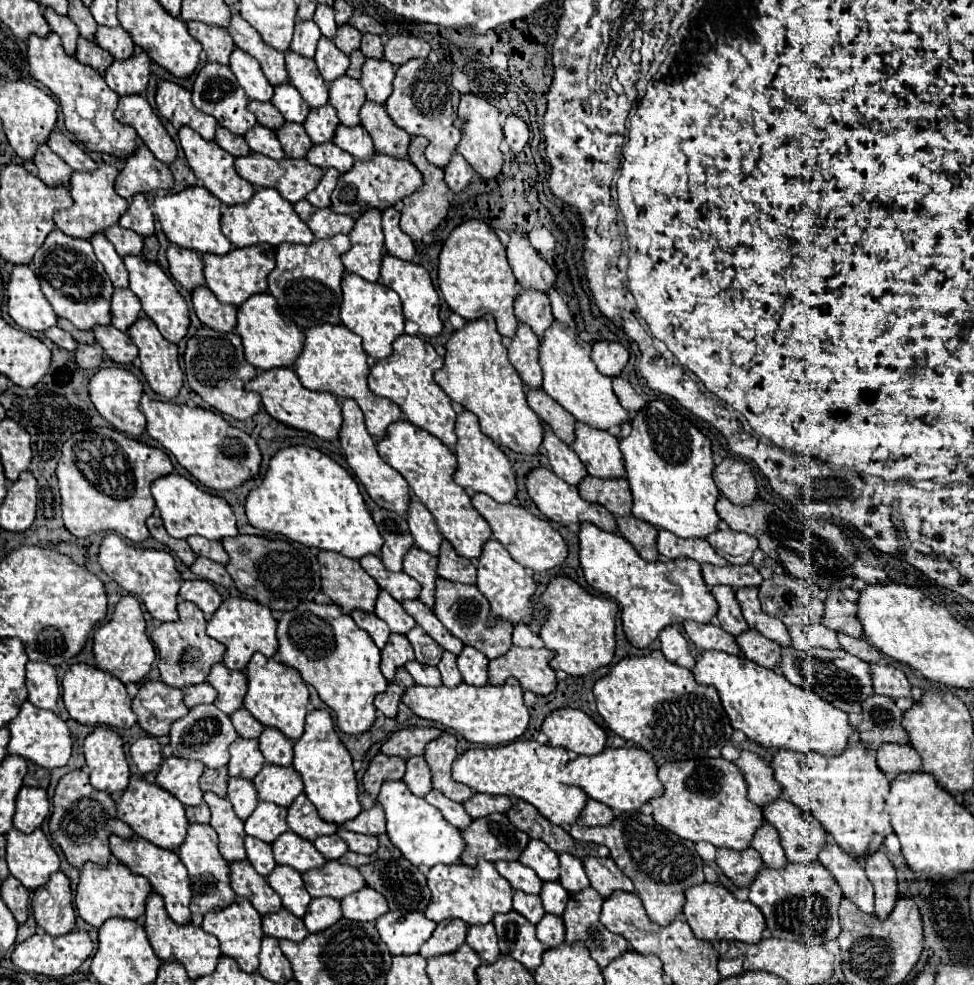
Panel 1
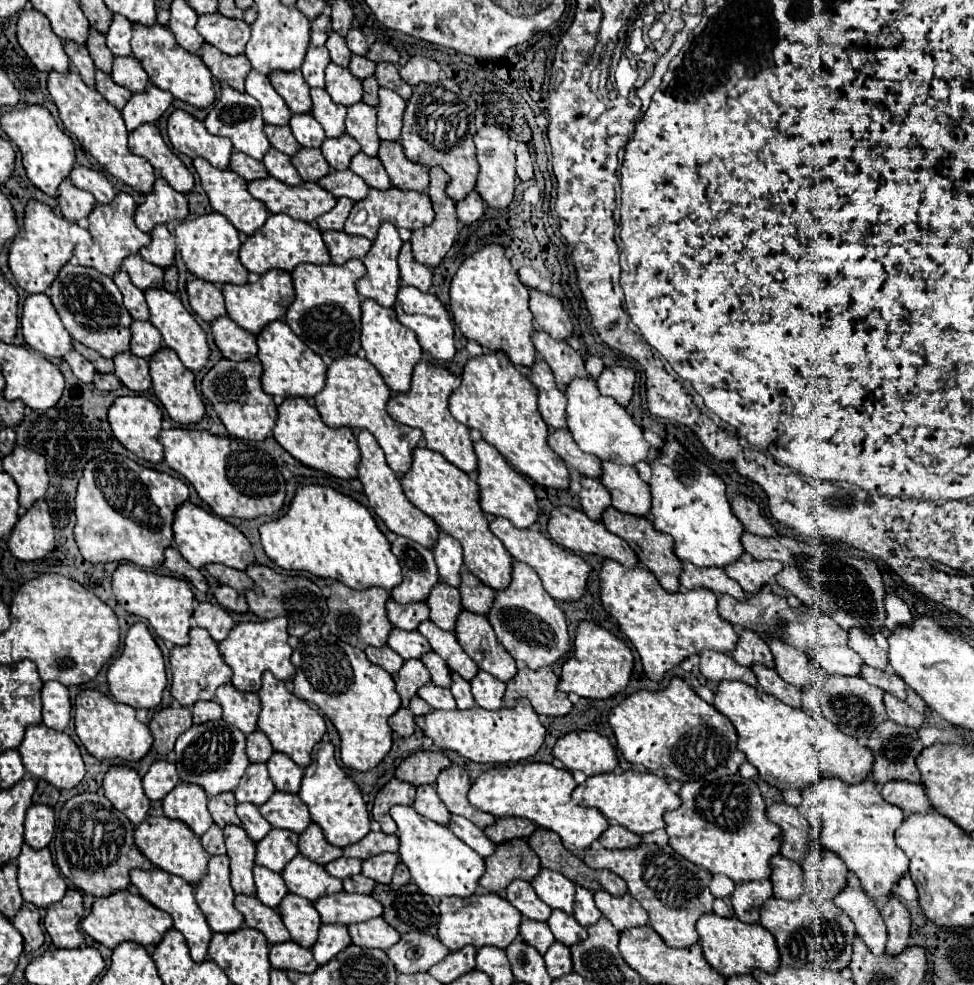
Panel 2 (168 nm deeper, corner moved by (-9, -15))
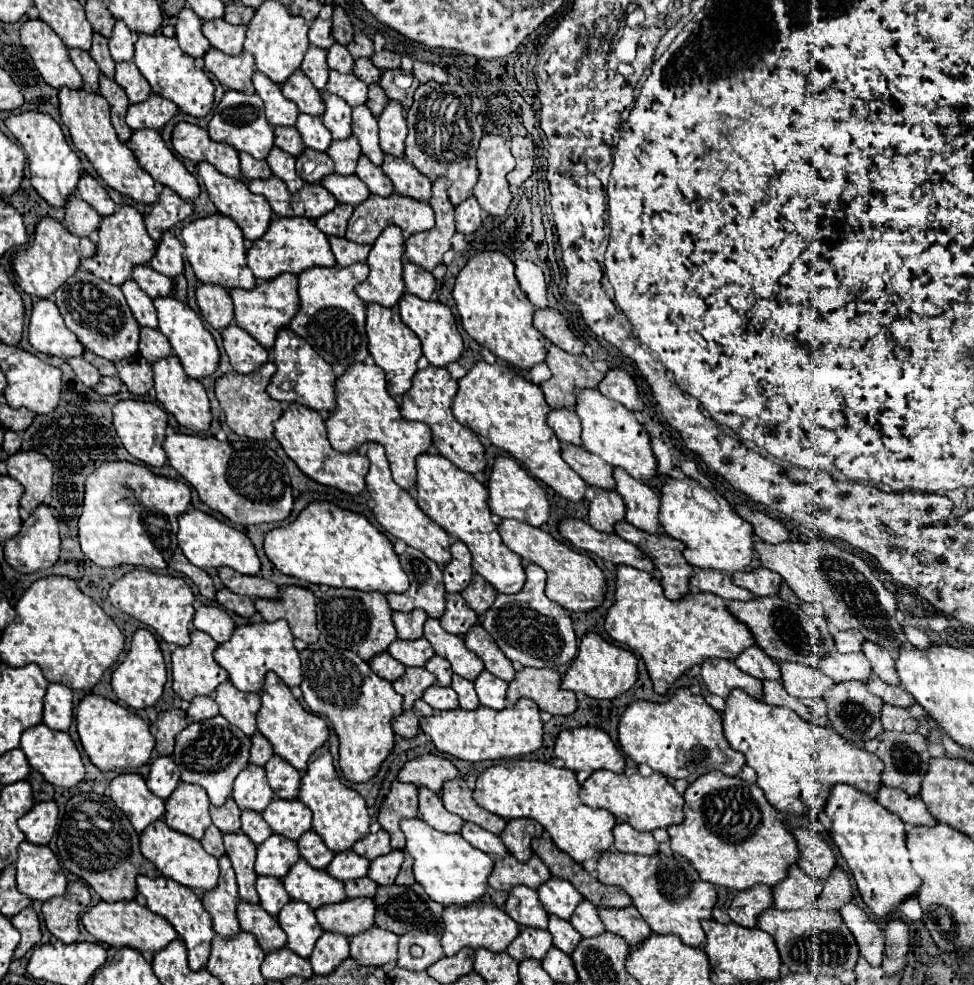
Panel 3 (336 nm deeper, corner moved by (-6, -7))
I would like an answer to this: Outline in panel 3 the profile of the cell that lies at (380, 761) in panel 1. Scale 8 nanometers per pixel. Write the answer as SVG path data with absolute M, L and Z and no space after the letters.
M394 780L388 796L384 798L384 802L380 806L378 822L390 834L392 848L404 848L404 834L402 834L398 822L402 818L418 816L418 808L416 808L418 796L416 796L416 792L418 792L416 784L402 784L402 782Z

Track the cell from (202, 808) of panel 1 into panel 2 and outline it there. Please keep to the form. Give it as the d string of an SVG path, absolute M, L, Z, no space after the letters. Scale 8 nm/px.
M213 824L213 826L203 834L201 844L203 844L203 848L207 850L207 854L211 854L211 856L219 856L219 854L225 854L225 852L227 852L227 850L225 850L225 842L223 842L223 830L221 830L217 824Z

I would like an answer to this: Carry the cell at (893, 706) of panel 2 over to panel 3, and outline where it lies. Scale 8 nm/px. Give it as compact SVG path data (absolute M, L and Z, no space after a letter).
M892 704L882 706L882 726L884 730L898 730L898 732L916 732L918 722L908 714L908 710Z

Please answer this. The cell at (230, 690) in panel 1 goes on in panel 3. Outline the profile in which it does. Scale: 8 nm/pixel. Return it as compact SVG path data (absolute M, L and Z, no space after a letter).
M230 680L222 682L214 696L220 714L234 726L238 726L246 736L252 736L256 732L256 712L260 708L260 694L252 692L240 692Z

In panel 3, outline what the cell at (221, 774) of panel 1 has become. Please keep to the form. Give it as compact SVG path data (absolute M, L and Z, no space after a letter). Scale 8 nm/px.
M228 798L222 806L210 806L212 824L222 832L238 832L240 830L240 808Z

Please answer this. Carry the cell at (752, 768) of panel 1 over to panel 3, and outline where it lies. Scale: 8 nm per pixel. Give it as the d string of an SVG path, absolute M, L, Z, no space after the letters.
M794 828L792 834L798 842L798 852L800 852L800 858L796 864L806 874L810 874L818 880L826 880L836 864L834 852L828 846L828 842L822 840L816 832L806 830L806 828Z

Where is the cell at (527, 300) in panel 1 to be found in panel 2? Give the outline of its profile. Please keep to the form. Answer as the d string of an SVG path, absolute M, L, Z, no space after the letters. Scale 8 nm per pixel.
M535 332L533 344L535 344L539 356L543 356L543 360L553 370L555 382L559 386L565 388L571 380L575 380L575 378L587 378L589 376L587 370L585 370L583 358L567 342L553 340L545 332Z

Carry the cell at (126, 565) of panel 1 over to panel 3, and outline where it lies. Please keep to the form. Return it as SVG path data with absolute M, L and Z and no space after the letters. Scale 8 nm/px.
M134 568L132 572L124 574L112 584L108 596L118 610L154 628L156 634L162 636L162 640L172 642L176 646L190 644L190 620L194 616L194 606L192 606L194 594L192 588L182 578L152 572L146 568Z

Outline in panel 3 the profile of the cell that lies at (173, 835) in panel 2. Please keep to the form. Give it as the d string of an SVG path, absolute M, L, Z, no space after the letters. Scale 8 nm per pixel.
M162 818L150 824L148 828L144 828L144 832L140 834L140 850L144 858L148 858L164 876L192 890L210 890L218 882L218 874L220 874L218 860L202 848L200 840L194 840L178 830L172 830Z

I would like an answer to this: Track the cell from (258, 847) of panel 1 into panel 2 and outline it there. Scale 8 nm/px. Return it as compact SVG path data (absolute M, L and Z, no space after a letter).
M255 866L253 874L255 874L257 898L259 898L265 906L277 910L277 906L279 906L281 900L283 900L283 896L287 894L287 888L285 888L285 882L283 882L281 874L271 872L271 870L263 868L263 866Z

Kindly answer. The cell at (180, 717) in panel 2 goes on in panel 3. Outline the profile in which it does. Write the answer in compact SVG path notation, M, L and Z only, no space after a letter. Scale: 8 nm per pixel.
M180 708L164 710L158 714L156 722L150 724L150 732L156 738L158 754L164 754L164 756L172 754L174 738L184 726L188 726L188 718L186 718L186 712Z

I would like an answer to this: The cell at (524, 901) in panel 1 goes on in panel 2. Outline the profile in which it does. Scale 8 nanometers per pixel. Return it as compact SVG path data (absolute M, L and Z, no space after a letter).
M523 918L521 928L519 928L519 936L525 944L531 944L533 948L537 948L539 954L545 954L549 950L549 946L555 942L549 926L545 922L537 922L537 920Z

